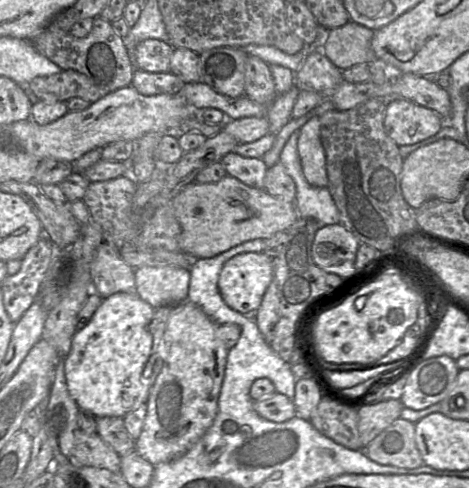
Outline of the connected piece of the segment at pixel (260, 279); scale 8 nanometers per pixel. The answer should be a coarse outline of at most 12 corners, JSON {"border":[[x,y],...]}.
{"border":[[264,252],[232,257],[219,274],[228,307],[259,308],[273,278]]}

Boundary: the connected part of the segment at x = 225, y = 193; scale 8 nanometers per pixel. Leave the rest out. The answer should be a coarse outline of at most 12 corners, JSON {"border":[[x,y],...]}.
{"border":[[229,175],[173,202],[180,250],[211,258],[286,231],[294,203]]}

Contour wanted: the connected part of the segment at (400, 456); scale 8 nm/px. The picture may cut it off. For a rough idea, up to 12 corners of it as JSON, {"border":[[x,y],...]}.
{"border":[[394,420],[361,450],[381,465],[424,464],[415,423]]}

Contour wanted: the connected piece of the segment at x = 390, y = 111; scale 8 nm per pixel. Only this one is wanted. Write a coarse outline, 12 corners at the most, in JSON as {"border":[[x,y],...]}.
{"border":[[398,97],[384,128],[398,145],[436,135],[445,120]]}

